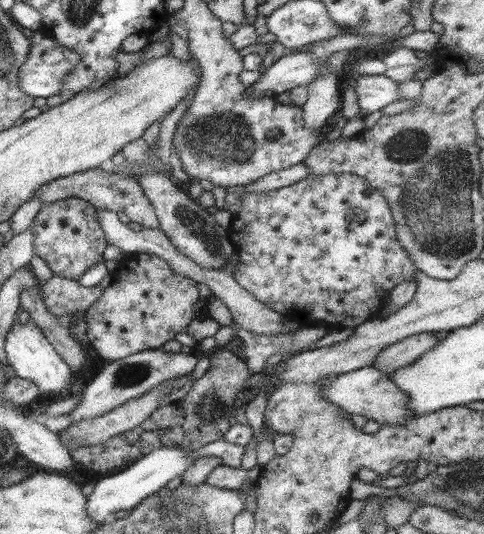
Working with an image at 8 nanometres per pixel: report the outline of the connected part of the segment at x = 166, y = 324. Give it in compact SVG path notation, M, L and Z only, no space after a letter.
M127 253L111 274L113 281L110 286L105 288L100 299L86 310L84 317L87 323L89 346L97 350L101 358L119 361L145 350L164 350L166 342L175 340L177 334L187 333L189 326L193 326L193 322L202 320L201 316L197 317L197 303L206 300L201 299L201 290L198 290L199 282L177 274L165 259L147 253Z

